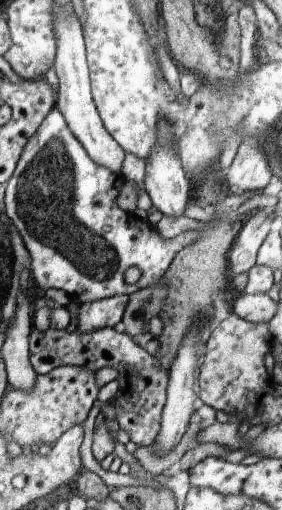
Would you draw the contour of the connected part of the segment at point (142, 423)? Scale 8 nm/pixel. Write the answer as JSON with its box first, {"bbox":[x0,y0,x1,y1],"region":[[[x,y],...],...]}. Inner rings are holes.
{"bbox":[29,327,169,446],"region":[[[35,327],[29,337],[29,360],[37,374],[47,374],[53,369],[64,365],[74,365],[97,371],[103,367],[113,367],[118,371],[119,391],[116,393],[118,401],[115,403],[116,419],[119,426],[128,433],[130,440],[138,446],[151,445],[160,433],[161,413],[166,401],[167,383],[169,382],[169,370],[162,369],[158,359],[148,351],[144,350],[126,332],[118,332],[115,328],[106,327],[90,331],[90,333],[79,333],[77,330],[68,332],[67,329],[54,329],[39,331]]]}

